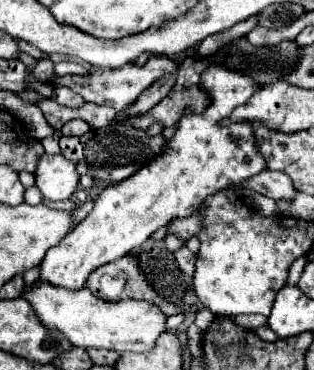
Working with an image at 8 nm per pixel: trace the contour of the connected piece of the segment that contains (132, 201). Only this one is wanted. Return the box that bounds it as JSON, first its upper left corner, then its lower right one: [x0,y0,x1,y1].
[40,63,266,289]

